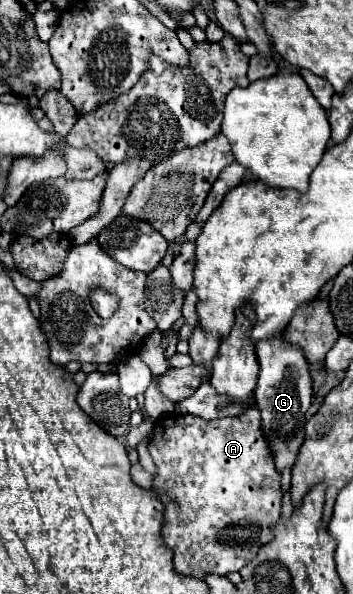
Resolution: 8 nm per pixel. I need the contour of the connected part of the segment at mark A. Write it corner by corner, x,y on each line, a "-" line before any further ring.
248,408
240,416
202,420
200,416
164,416
156,420
154,434
148,442
148,452
156,464
156,476
152,480
152,492
160,494
164,504
162,540
174,552
174,568
184,576
204,578
208,574
226,576
240,572
258,550
274,538
272,524
280,518
282,492
280,474
274,468
266,440
260,432
258,408

